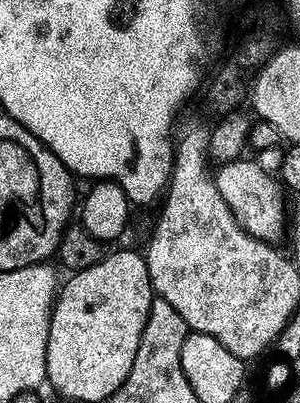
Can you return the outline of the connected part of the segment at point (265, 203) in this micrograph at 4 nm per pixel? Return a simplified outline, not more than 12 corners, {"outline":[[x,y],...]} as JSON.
{"outline":[[258,161],[220,165],[217,192],[244,232],[274,243],[284,187]]}

